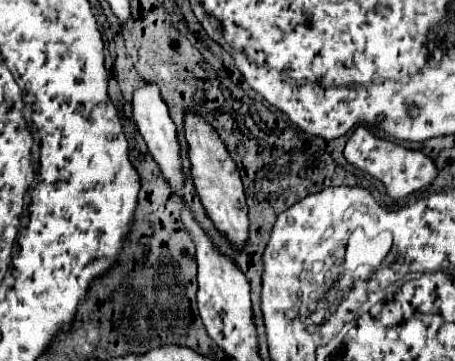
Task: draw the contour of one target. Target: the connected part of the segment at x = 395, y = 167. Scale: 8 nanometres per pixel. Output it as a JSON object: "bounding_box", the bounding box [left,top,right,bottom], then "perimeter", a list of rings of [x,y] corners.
{"bounding_box":[344,125,438,201],"perimeter":[[[358,125],[354,129],[354,133],[350,135],[346,149],[344,149],[344,157],[352,167],[356,167],[356,169],[368,173],[370,177],[382,181],[390,199],[394,199],[394,201],[430,185],[438,175],[436,163],[428,155],[424,155],[422,151],[412,151],[412,149],[402,147],[402,145],[378,139],[364,125]]]}

